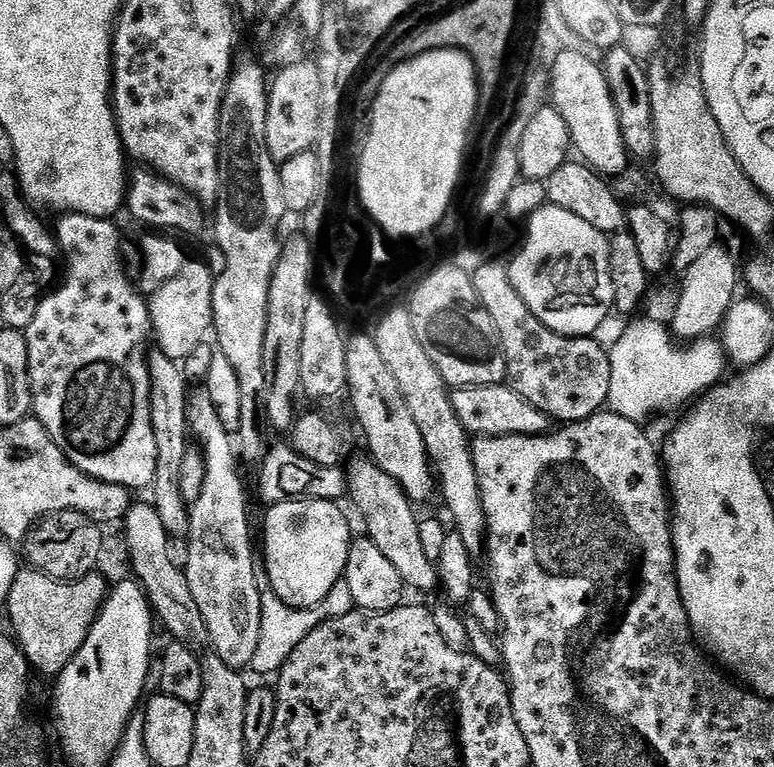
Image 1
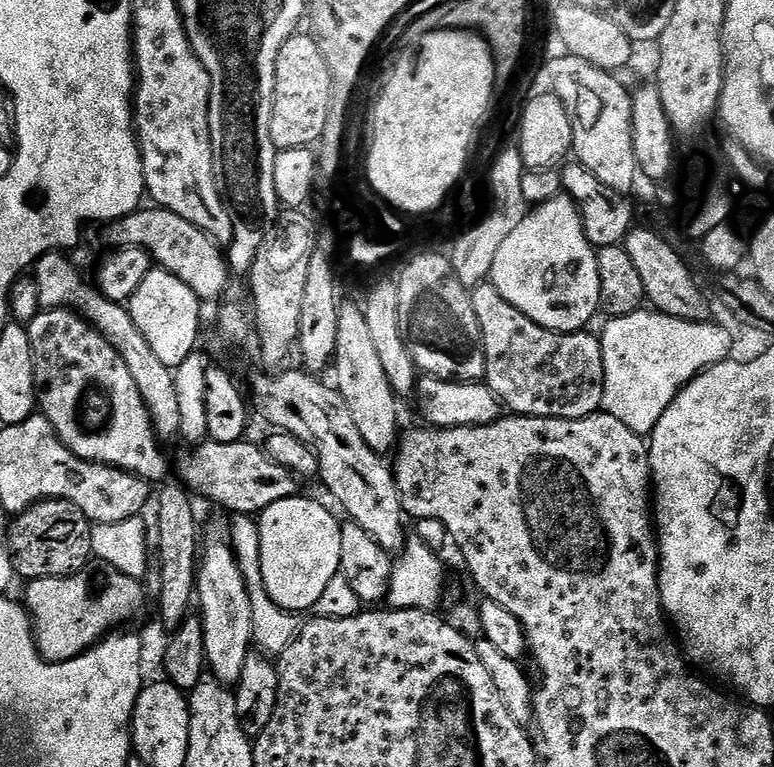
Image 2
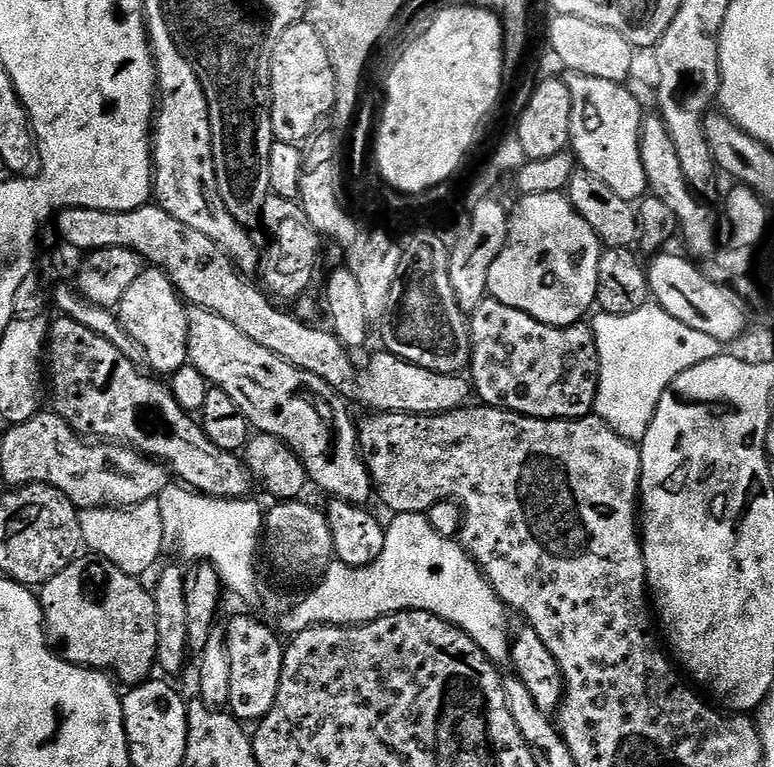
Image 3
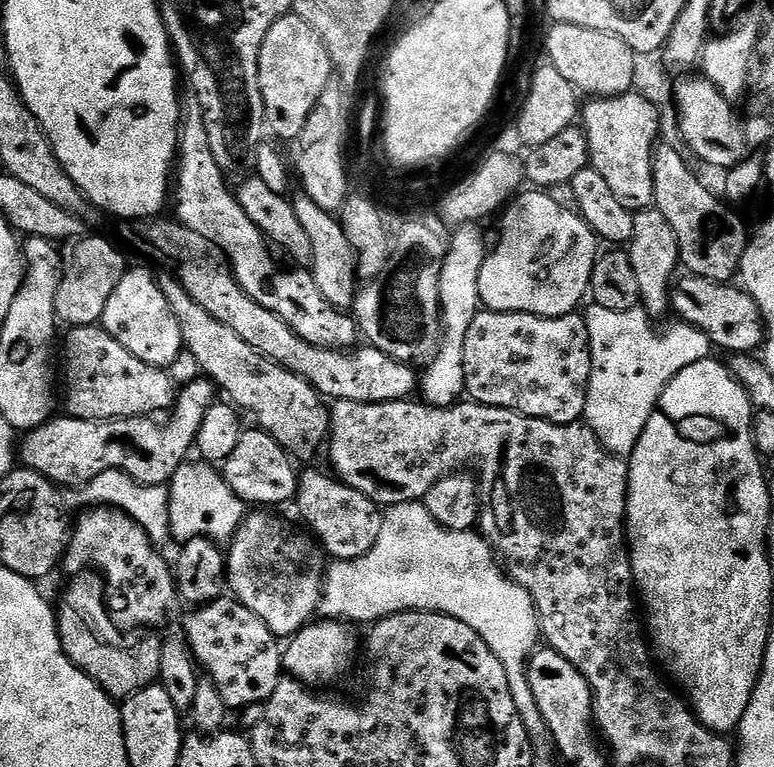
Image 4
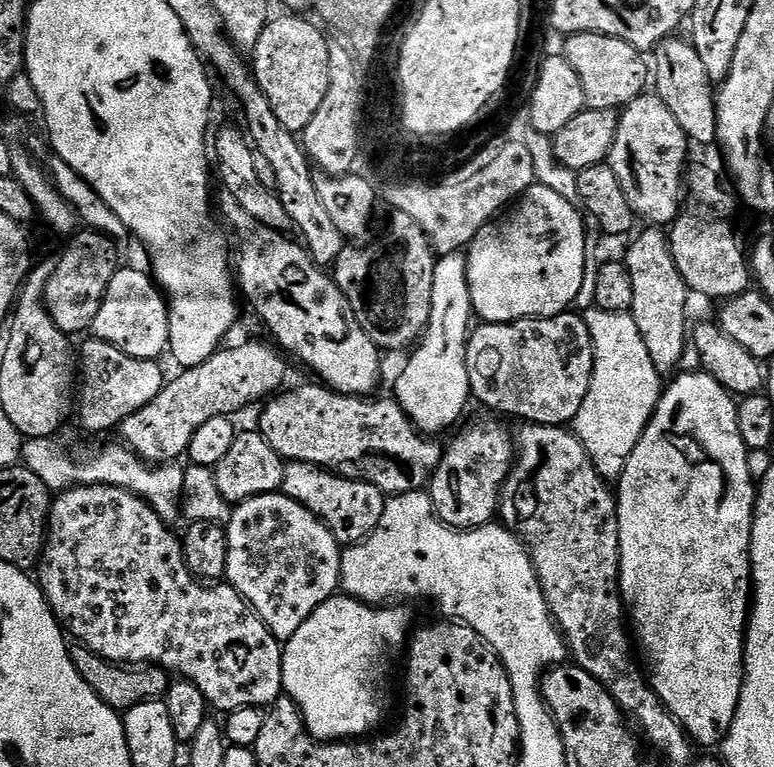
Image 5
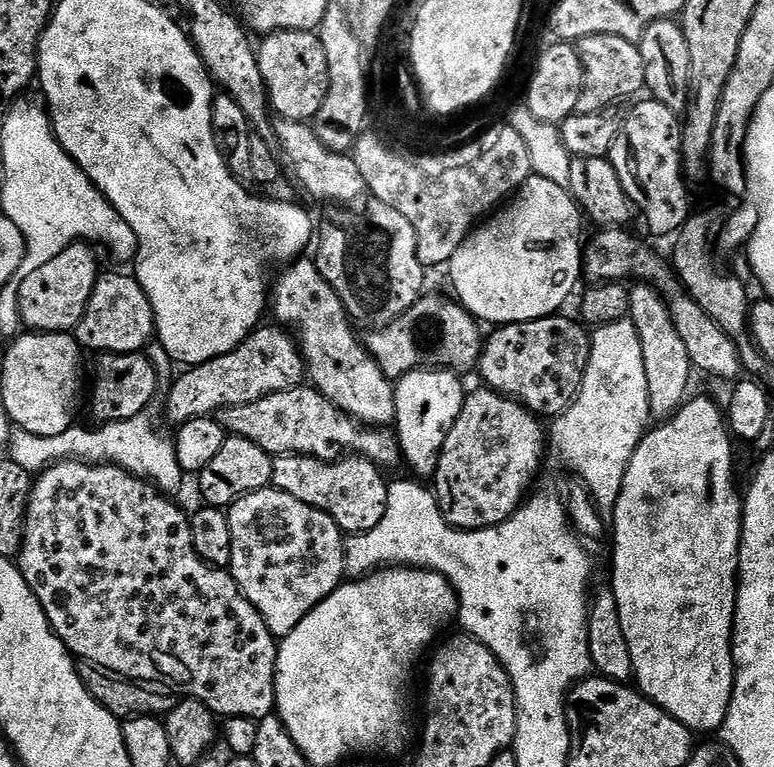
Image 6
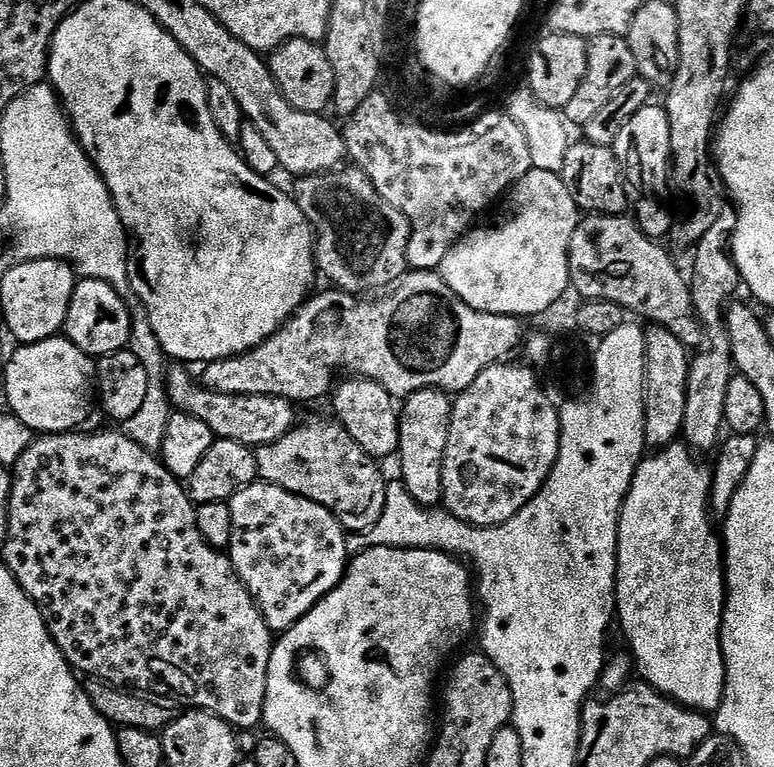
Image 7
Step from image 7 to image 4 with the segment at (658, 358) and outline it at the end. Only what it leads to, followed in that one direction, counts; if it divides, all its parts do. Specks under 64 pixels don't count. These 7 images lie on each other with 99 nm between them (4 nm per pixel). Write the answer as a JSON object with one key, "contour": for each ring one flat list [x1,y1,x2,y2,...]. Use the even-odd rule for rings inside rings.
{"contour":[[657,208,641,209,635,215,634,234,626,246,626,251,634,274,637,275,641,305,652,319,658,320,669,311,671,286,676,276,674,272,680,264,677,235,674,234,669,219]]}

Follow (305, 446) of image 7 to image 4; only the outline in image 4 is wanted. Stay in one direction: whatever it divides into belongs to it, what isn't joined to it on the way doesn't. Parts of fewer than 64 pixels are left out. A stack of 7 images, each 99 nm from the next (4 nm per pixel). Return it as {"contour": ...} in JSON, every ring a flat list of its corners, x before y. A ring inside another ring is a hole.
{"contour":[[301,471,296,486,294,507,300,511,301,518,308,523,307,531,315,537,320,547,332,560,357,560,372,549,374,542,378,542,378,533,382,531,384,512,381,505,366,498,366,494,358,494,358,490,354,490,348,484,343,484,335,475,327,475,322,472]]}

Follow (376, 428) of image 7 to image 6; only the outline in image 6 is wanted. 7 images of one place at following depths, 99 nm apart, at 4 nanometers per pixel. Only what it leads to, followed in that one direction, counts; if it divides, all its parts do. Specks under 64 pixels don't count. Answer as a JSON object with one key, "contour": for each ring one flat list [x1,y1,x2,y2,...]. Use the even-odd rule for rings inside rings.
{"contour":[[297,258,285,268,288,269,277,280,275,277,271,285,270,312,281,320,277,320,281,325,294,333,311,387,334,402,338,410,353,420,359,420,361,424,373,428,391,425,396,419,396,389,393,381,369,354,365,341,356,337,357,329,344,309,344,303,330,282,322,278,315,259]]}

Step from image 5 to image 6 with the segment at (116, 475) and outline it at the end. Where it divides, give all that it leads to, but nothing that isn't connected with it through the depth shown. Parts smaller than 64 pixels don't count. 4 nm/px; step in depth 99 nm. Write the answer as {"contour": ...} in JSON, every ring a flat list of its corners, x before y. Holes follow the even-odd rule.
{"contour":[[153,402,143,412,134,414,134,418,106,422,95,426,96,428,83,428,83,423,77,422,62,430,62,434,53,436,30,434,30,430,13,427,6,449,7,459,18,462,22,470,33,474,39,474,62,460,83,460,86,464,113,464,148,481,165,494,176,494,172,492,183,486,186,473,182,466,178,466,173,437,169,433,167,436,160,429,162,408,158,405,159,403]]}

